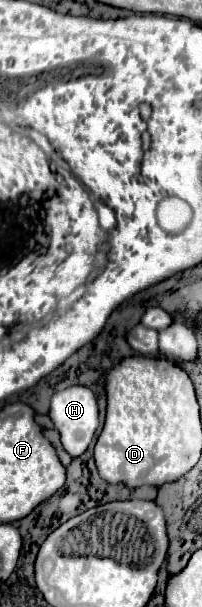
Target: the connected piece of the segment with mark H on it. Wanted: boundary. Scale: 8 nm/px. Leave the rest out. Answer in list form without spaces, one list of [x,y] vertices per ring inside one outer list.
[[[69,386],[51,398],[49,418],[61,434],[63,448],[75,458],[93,440],[99,426],[99,406],[91,388]]]

